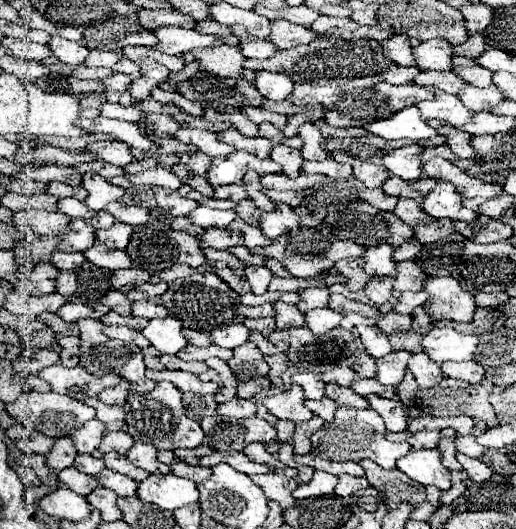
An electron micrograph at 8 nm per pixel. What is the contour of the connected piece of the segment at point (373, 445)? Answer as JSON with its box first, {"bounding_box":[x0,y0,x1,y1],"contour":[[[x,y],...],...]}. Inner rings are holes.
{"bounding_box":[312,406,412,470],"contour":[[[342,406],[342,408],[336,410],[336,416],[330,424],[322,426],[316,434],[312,434],[312,448],[314,448],[312,452],[318,454],[324,460],[334,460],[334,462],[346,462],[346,460],[360,462],[364,458],[370,458],[378,466],[392,470],[392,468],[396,468],[398,458],[412,452],[412,446],[406,444],[406,442],[404,444],[388,442],[384,434],[386,434],[384,420],[372,408],[358,410],[358,408]]]}

